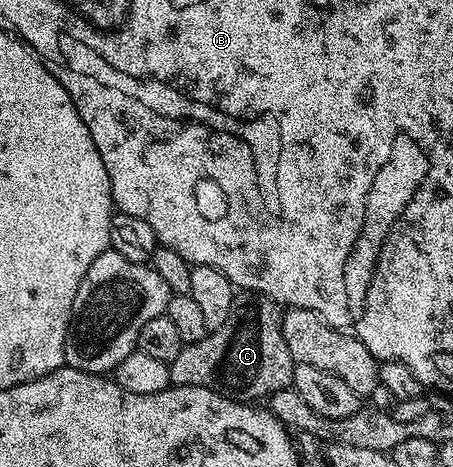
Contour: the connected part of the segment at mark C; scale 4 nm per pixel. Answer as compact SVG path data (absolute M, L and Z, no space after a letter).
M241 291L231 303L227 320L190 345L182 344L179 355L169 362L169 380L175 385L207 387L233 401L257 403L273 393L290 388L295 364L283 339L283 309L262 293Z

